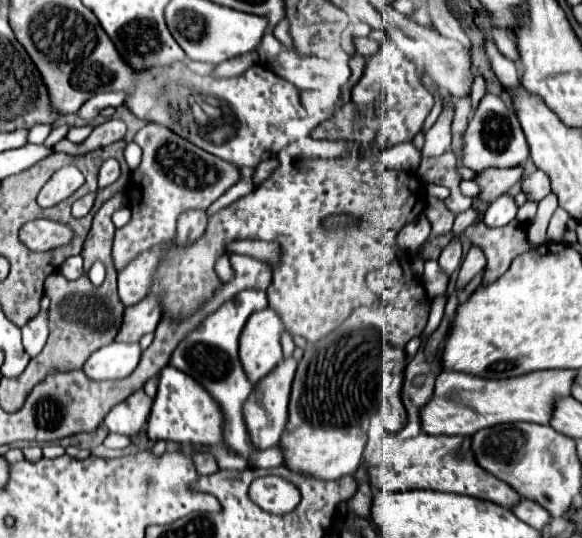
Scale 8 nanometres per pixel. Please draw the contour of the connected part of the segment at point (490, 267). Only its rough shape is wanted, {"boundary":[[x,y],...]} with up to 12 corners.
{"boundary":[[479,221],[463,237],[485,253],[481,287],[499,279],[513,257],[537,249],[527,225]]}

